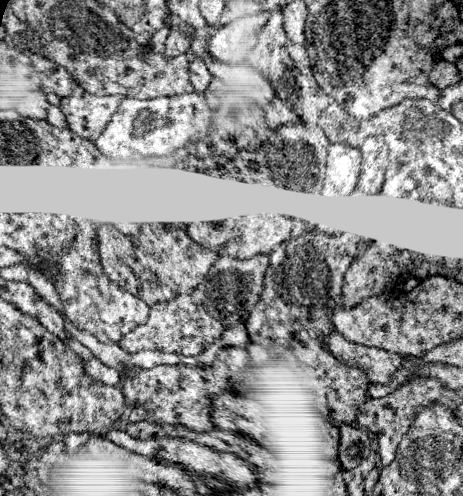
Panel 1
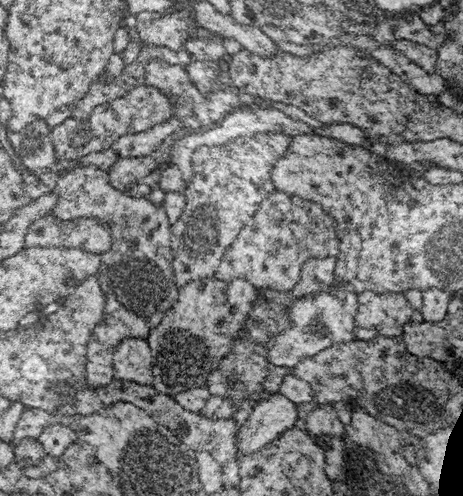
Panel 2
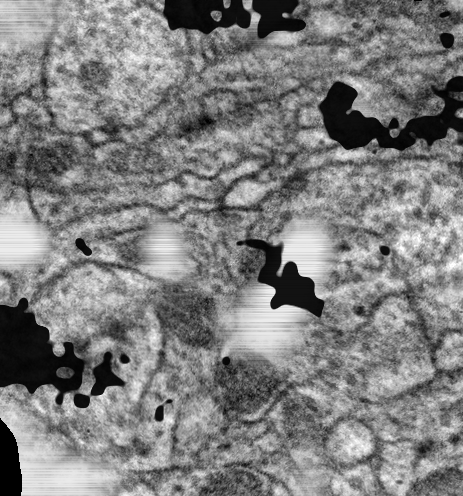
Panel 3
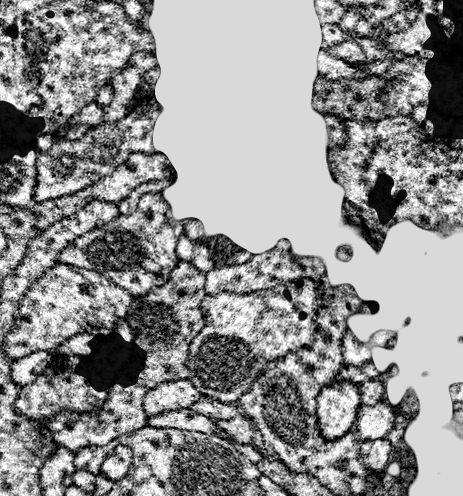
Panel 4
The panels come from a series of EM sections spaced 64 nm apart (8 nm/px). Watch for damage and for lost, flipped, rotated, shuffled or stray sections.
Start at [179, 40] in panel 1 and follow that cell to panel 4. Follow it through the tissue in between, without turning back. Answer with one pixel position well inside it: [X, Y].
[376, 453]

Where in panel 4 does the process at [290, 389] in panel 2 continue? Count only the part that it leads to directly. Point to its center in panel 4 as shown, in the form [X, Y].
[371, 393]

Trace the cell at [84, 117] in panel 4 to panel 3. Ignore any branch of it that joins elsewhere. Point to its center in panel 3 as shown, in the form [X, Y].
[155, 121]

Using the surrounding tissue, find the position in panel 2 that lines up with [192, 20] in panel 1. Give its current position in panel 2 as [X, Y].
[322, 431]

